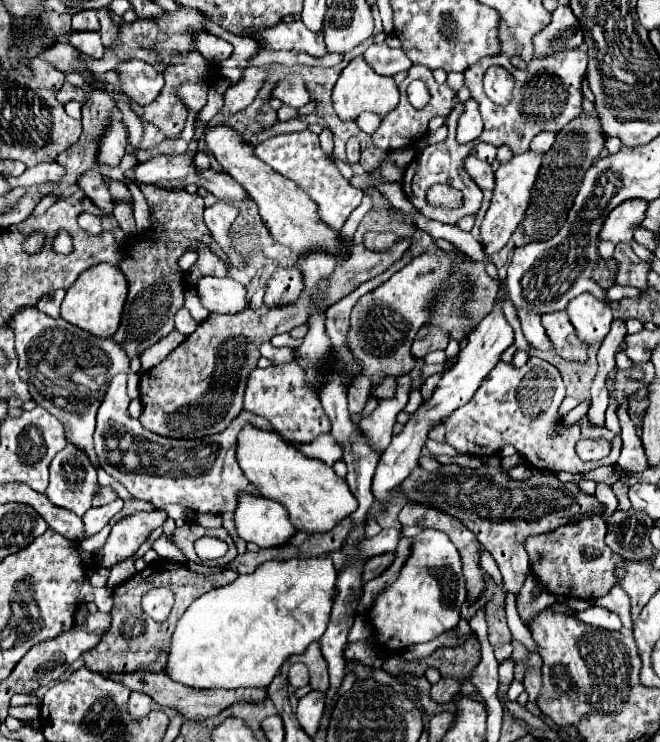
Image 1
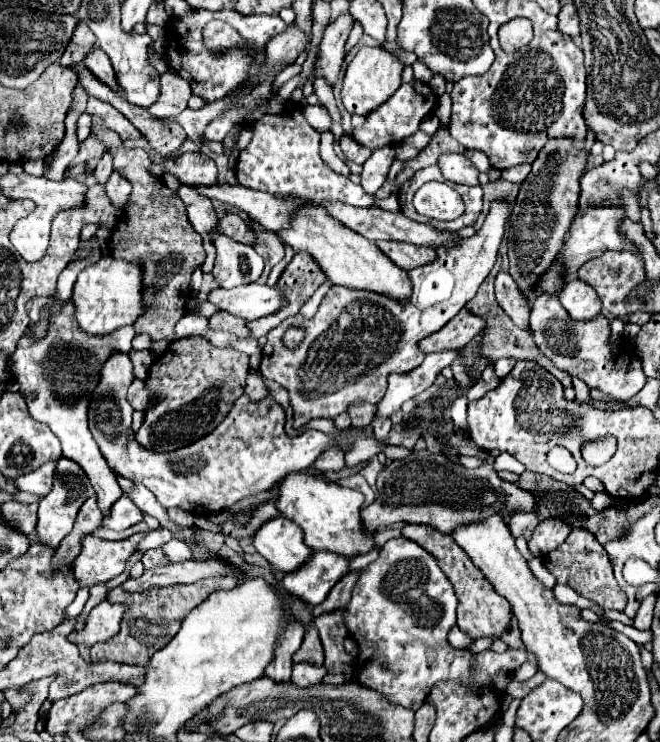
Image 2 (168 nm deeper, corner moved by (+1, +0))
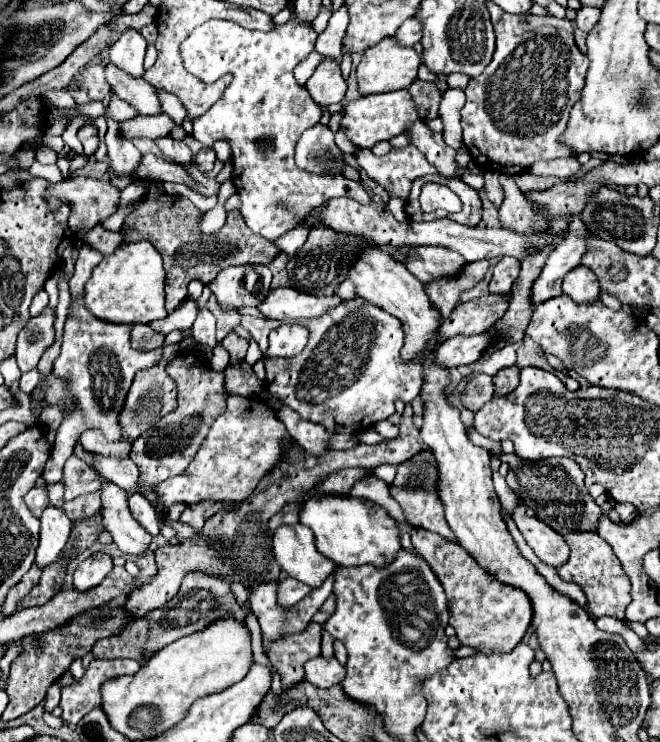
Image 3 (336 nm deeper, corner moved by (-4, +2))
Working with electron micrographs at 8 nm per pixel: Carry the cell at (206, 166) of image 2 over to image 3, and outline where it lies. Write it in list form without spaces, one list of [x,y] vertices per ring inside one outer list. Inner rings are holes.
[[[202,148],[202,150],[196,154],[196,166],[198,166],[200,170],[212,170],[214,160],[216,160],[216,156],[214,156],[214,150],[212,150],[212,148]]]

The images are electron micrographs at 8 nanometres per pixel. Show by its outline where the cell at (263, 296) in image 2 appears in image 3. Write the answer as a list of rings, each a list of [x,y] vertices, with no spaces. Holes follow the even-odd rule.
[[[276,288],[266,300],[258,306],[262,314],[278,320],[300,320],[300,318],[316,318],[324,312],[336,308],[344,300],[338,294],[332,296],[312,296],[306,292],[298,292],[294,288]]]

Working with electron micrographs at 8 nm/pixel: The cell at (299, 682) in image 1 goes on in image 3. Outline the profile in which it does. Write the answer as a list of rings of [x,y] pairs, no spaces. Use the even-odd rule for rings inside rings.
[[[312,658],[306,662],[306,680],[318,688],[332,688],[346,676],[346,668],[336,658]]]

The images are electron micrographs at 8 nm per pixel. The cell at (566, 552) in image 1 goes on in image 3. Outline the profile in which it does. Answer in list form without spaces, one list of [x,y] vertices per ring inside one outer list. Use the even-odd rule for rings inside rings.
[[[570,532],[564,536],[570,546],[570,560],[558,568],[558,576],[566,582],[576,582],[588,596],[588,610],[594,616],[616,616],[624,620],[626,610],[626,572],[612,552],[610,544],[596,532]]]

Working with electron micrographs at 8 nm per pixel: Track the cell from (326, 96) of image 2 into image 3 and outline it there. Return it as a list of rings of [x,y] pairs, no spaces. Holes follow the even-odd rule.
[[[338,130],[336,132],[336,146],[344,152],[344,154],[356,154],[360,148],[358,146],[354,146],[348,138],[346,138],[346,134],[342,132],[342,130]]]

